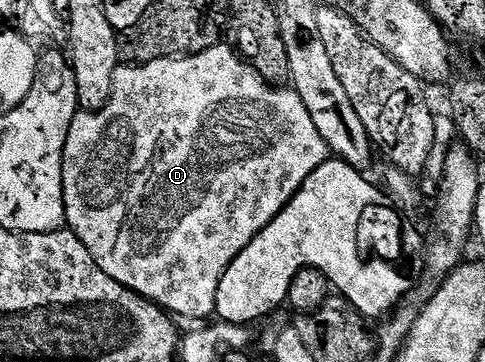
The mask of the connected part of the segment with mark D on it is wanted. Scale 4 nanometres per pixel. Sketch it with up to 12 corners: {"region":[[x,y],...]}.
{"region":[[229,43],[119,63],[64,138],[96,266],[209,317],[328,158]]}

